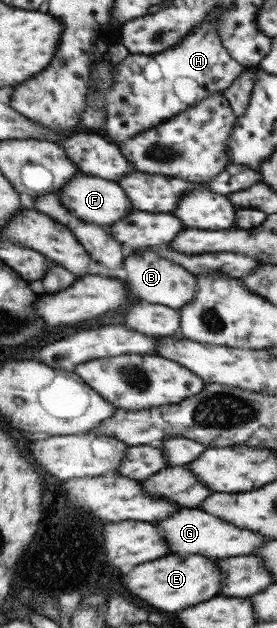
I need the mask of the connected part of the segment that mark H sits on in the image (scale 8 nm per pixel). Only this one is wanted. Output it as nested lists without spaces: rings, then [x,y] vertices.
[[[208,19],[203,25],[187,34],[180,44],[170,47],[163,53],[155,55],[129,53],[123,61],[113,66],[115,85],[105,96],[107,112],[105,130],[114,142],[130,141],[134,136],[162,125],[163,122],[190,109],[191,106],[201,104],[209,96],[229,88],[244,67],[227,53],[219,28],[221,24],[218,19]]]

